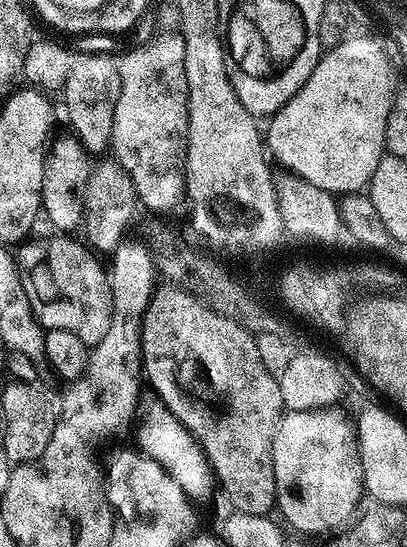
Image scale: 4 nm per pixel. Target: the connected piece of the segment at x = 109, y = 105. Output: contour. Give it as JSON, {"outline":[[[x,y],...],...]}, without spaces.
{"outline":[[[79,56],[72,61],[70,78],[62,93],[64,112],[68,115],[71,135],[89,154],[109,151],[114,130],[114,112],[122,90],[120,66],[108,56]]]}

